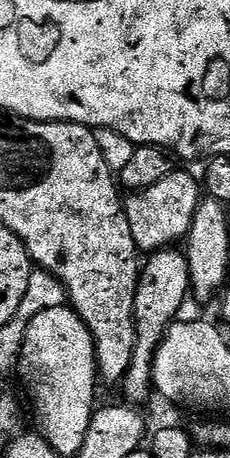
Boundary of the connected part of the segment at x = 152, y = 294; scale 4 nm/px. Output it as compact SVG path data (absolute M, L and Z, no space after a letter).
M161 249L151 252L140 269L140 280L134 297L134 321L136 322L136 348L132 354L130 367L122 380L124 395L129 404L140 405L148 399L148 391L153 390L152 366L156 351L160 348L165 333L177 322L184 298L189 298L192 282L188 272L188 256L180 249Z

